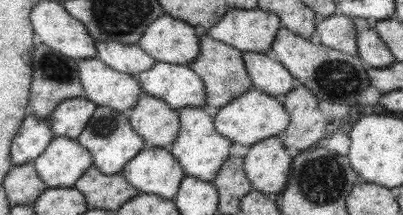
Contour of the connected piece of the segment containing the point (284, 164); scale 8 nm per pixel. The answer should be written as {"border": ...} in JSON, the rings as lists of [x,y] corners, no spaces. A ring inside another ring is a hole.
{"border":[[[272,136],[249,146],[243,156],[243,170],[252,190],[273,196],[285,188],[291,161],[281,139]]]}

